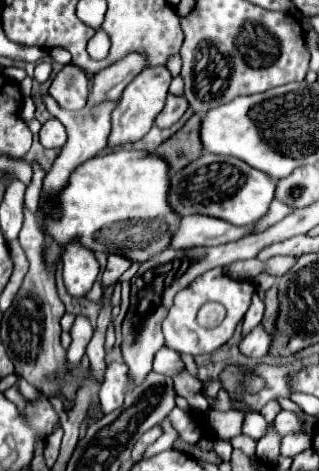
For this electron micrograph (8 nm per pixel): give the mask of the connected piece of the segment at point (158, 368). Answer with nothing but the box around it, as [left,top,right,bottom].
[153,348,185,378]

